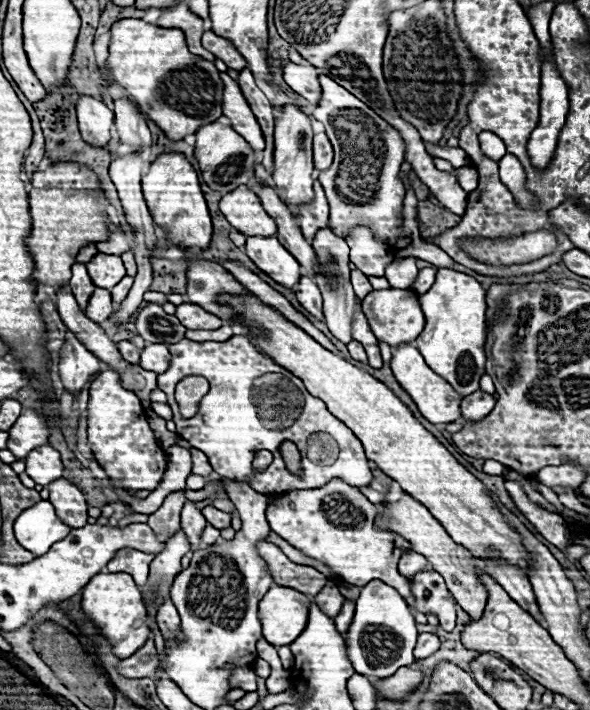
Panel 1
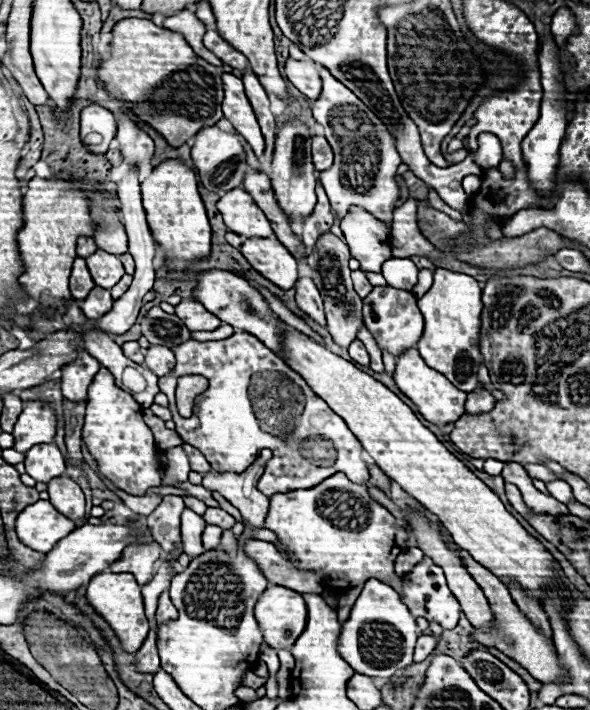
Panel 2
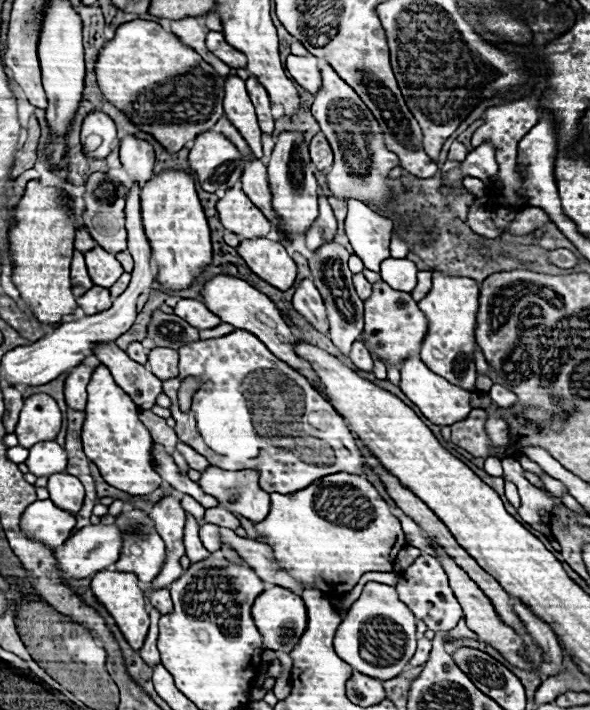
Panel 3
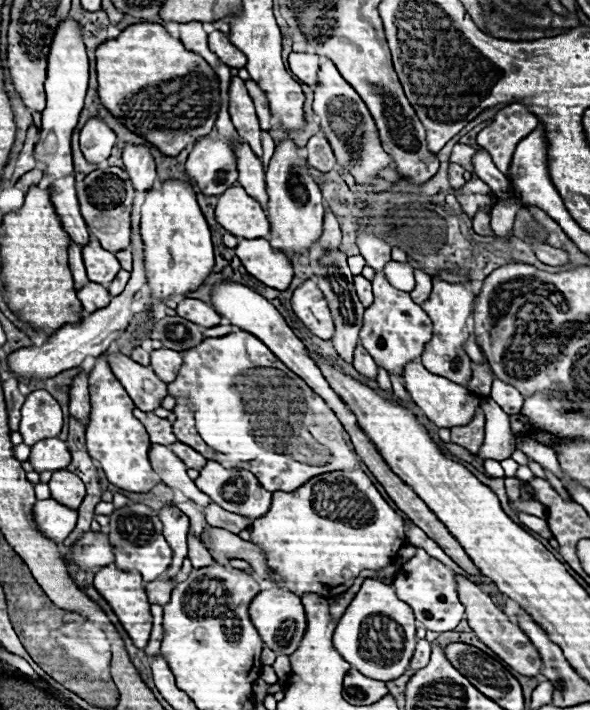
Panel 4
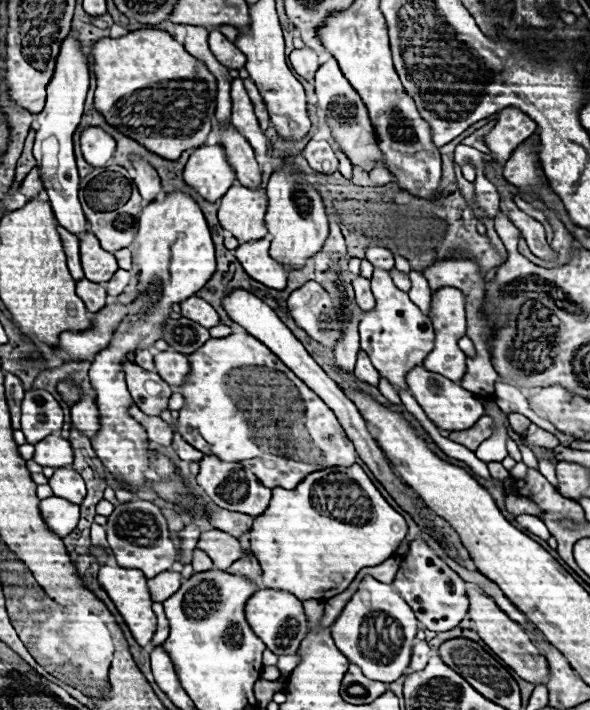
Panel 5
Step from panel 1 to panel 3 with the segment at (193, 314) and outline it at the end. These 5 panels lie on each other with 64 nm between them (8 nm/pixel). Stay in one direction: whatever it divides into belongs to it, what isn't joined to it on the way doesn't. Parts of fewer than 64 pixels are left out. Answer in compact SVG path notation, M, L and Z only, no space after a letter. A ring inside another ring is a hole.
M182 298L174 312L184 318L188 324L192 324L198 330L208 330L208 328L216 328L220 324L220 318L216 314L212 314L200 300L192 300L192 298Z

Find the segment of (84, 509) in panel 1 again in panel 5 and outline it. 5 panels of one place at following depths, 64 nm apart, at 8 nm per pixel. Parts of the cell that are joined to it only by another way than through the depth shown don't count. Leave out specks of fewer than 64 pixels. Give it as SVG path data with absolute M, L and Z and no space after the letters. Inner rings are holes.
M58 468L48 480L48 484L58 498L64 498L72 504L80 504L86 496L86 486L82 476L70 468Z

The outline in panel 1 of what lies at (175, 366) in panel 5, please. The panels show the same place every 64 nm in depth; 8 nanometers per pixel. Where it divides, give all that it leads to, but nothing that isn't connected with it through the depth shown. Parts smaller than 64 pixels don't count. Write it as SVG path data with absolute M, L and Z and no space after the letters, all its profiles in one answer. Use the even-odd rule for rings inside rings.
M146 344L140 354L140 368L148 368L150 372L164 372L168 368L170 352L166 344Z

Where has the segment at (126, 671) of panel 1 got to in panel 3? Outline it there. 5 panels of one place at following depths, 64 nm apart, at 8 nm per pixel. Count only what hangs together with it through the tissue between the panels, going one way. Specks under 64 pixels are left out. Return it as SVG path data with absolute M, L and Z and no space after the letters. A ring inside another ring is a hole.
M152 610L152 612L150 612L150 620L152 620L150 632L148 632L148 636L146 636L144 646L140 648L142 660L144 660L148 666L152 666L152 668L160 662L160 654L158 654L158 648L156 648L156 640L158 640L158 618L160 618L160 614L156 614L156 610Z

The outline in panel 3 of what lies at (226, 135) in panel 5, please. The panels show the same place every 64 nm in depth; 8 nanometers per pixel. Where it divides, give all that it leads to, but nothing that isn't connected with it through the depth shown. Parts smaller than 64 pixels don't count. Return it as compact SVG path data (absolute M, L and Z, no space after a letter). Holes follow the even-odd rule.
M244 160L244 172L242 172L242 190L248 194L248 198L264 212L264 216L270 220L274 228L278 228L278 216L272 210L272 194L268 186L268 174L266 166L260 160Z

